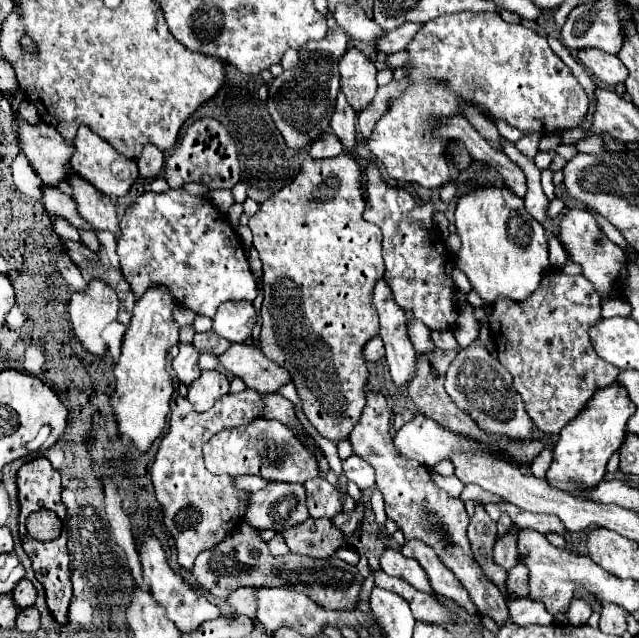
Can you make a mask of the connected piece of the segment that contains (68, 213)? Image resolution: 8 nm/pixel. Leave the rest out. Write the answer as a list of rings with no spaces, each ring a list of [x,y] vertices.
[[[45,188],[43,194],[45,194],[45,198],[43,198],[45,210],[47,210],[53,218],[59,218],[59,216],[61,216],[61,218],[65,218],[71,226],[75,226],[77,230],[89,230],[89,228],[91,228],[91,226],[81,218],[75,200],[73,200],[69,194],[61,192],[59,188]]]

